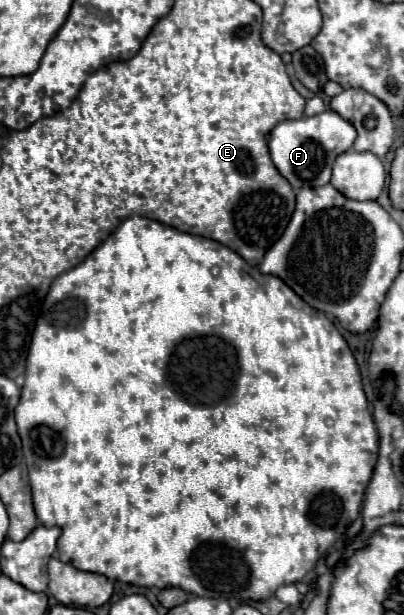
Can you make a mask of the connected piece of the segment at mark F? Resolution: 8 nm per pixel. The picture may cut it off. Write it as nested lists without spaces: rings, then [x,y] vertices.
[[[325,110],[315,116],[303,116],[299,120],[279,122],[269,136],[269,150],[273,164],[295,190],[307,186],[317,188],[329,182],[335,156],[339,156],[339,152],[347,152],[353,146],[355,138],[357,132],[349,120],[341,118],[333,110]]]

